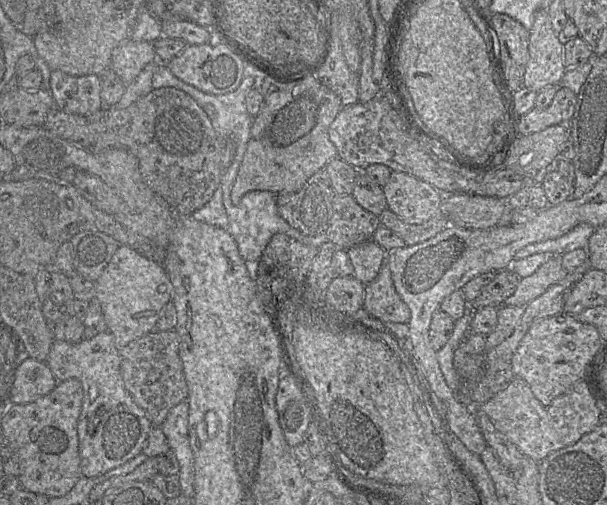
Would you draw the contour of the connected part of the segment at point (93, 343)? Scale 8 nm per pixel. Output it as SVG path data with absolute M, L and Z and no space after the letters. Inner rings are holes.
M101 332L78 343L55 340L46 363L58 382L77 379L82 384L83 400L77 428L81 476L100 476L143 451L153 424L124 386L119 350L110 332Z

